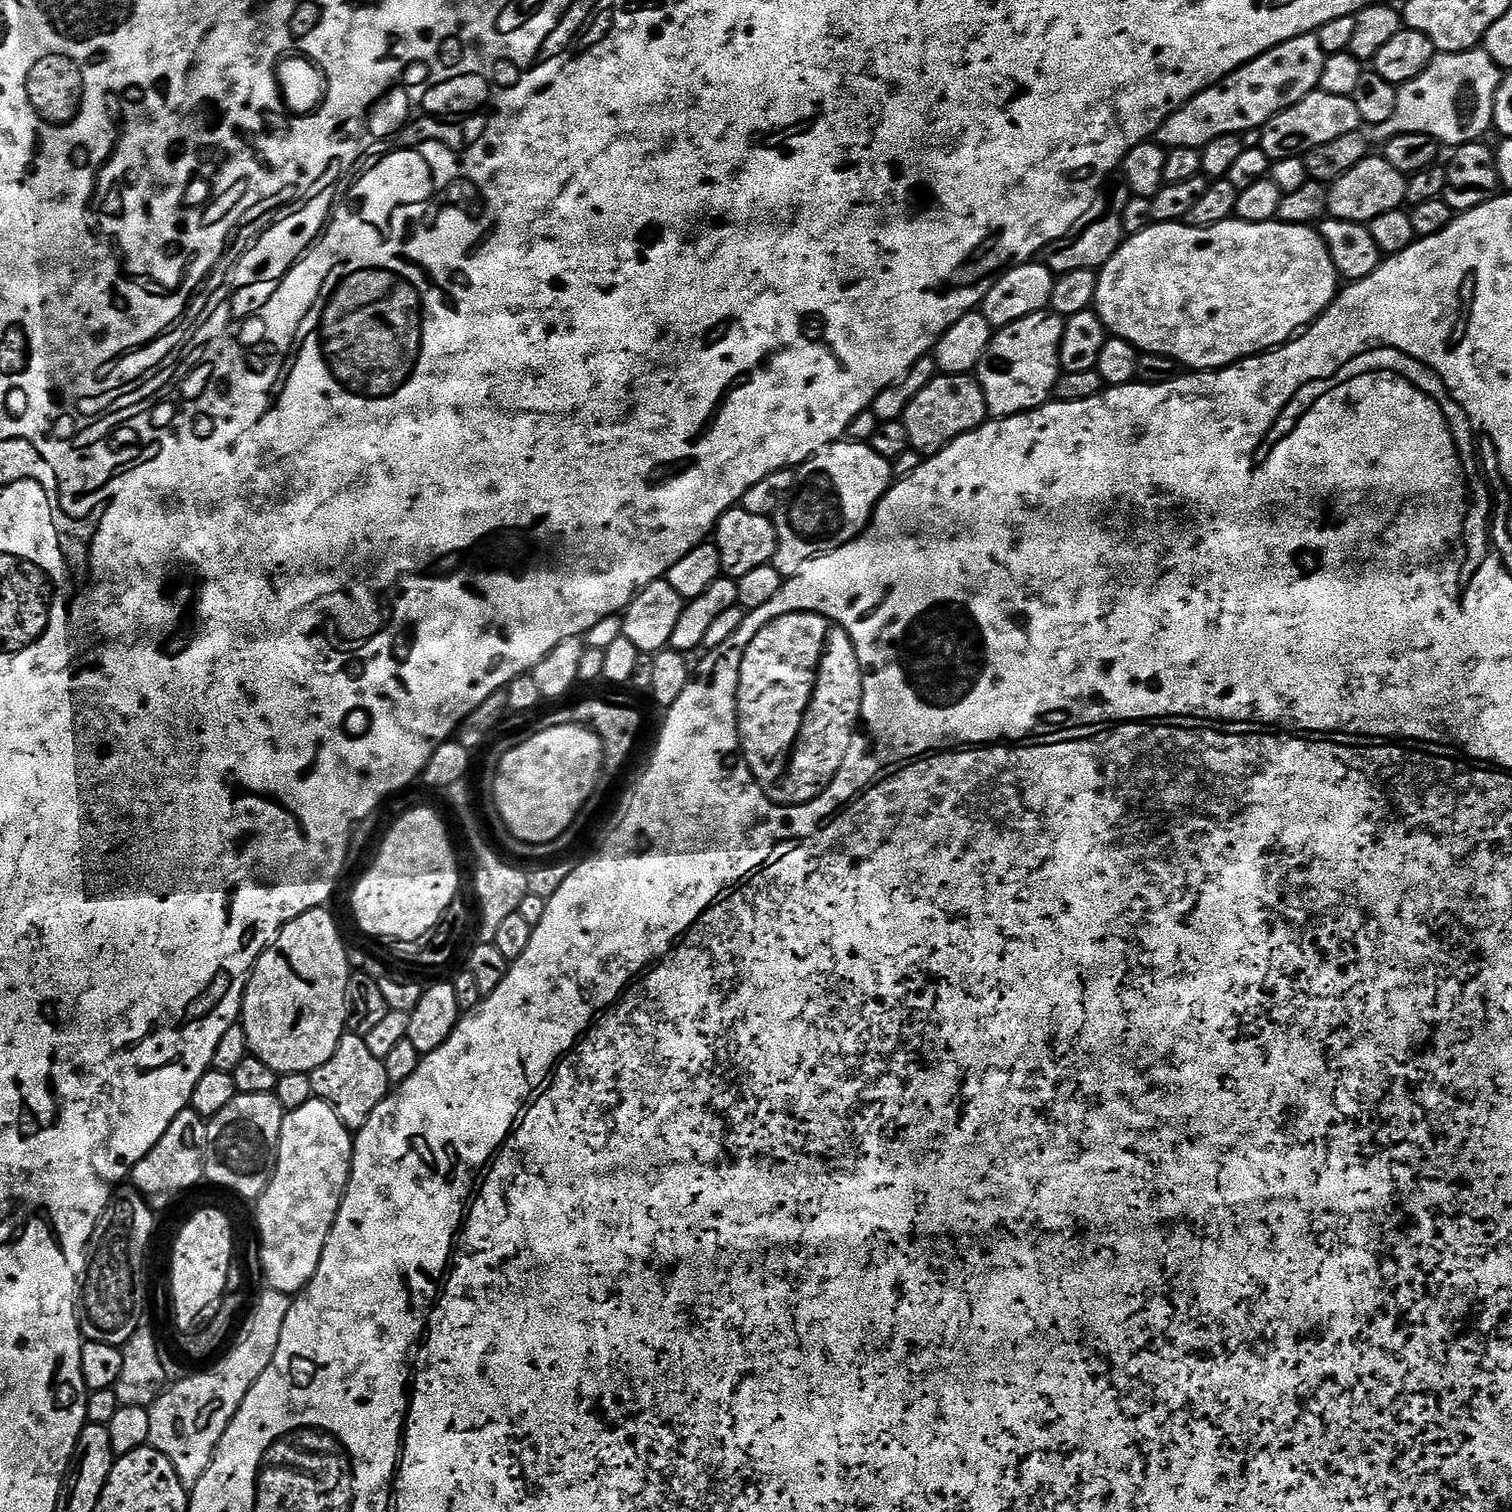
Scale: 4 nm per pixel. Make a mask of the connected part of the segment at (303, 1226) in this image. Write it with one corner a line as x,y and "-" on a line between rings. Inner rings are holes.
314,1098
285,1115
280,1143
284,1164
279,1164
276,1184
262,1197
260,1207
262,1242
268,1244
264,1270
275,1291
299,1294
314,1278
340,1203
350,1187
353,1151
353,1133
325,1100

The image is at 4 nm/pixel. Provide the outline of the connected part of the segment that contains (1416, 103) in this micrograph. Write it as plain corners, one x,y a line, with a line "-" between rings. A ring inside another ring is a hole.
1483,47
1471,48
1469,52
1446,52
1437,55
1432,65
1422,74
1418,74
1418,78
1408,84
1399,85
1398,106
1394,106
1394,115
1390,117
1390,122
1375,125
1377,141
1383,142
1398,134
1426,134
1439,140
1444,146
1459,146
1479,141
1483,137
1480,135
1487,128
1493,127
1494,98
1496,91
1500,89
1501,79
1500,65
1494,62
1494,58
1490,58
1490,54
1484,51

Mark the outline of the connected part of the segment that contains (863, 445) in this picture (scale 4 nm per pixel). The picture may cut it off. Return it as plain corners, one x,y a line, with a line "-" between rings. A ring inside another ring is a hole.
837,442
815,452
804,464
799,465
796,485
788,503
776,513
776,559
774,561
781,576
787,578
798,574
806,562
833,548
849,544
868,527
876,505
888,493
894,483
893,465
882,454
878,454
868,442

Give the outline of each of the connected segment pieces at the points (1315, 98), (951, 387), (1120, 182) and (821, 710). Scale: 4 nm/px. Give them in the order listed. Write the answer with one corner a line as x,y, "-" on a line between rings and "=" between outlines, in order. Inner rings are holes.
1317,90
1302,98
1302,102
1282,110
1273,120
1269,120
1262,129
1262,142
1259,148
1271,161
1281,160
1314,150
1314,146
1323,146
1325,142
1330,142
1334,138
1342,138
1342,134
1359,132
1361,128
1358,106
1354,106
1350,96
1326,94
=
937,374
917,396
906,406
902,417
906,434
910,434
910,448
927,458
941,452
947,444
962,434
972,432
989,419
986,398
975,375
946,376
=
1116,174
1105,180
1103,188
1100,189
1098,199
1092,204
1092,209
1088,211
1083,220
1074,222
1070,230
1062,238
1047,244
1042,253
1042,262
1053,274
1069,272
1070,270
1086,270
1087,268
1101,269
1104,263
1120,249
1120,245
1126,239
1126,233
1122,226
1122,214
1126,210
1126,202
1133,197
1132,192
1128,189
1128,183
1124,180
1123,175
=
839,626
829,629
827,646
820,659
811,704
803,718
803,726
796,747
793,748
787,773
778,789
771,793
776,804
792,807
809,804
829,788
830,782
846,760
853,738
860,726
864,678
861,663
849,632

